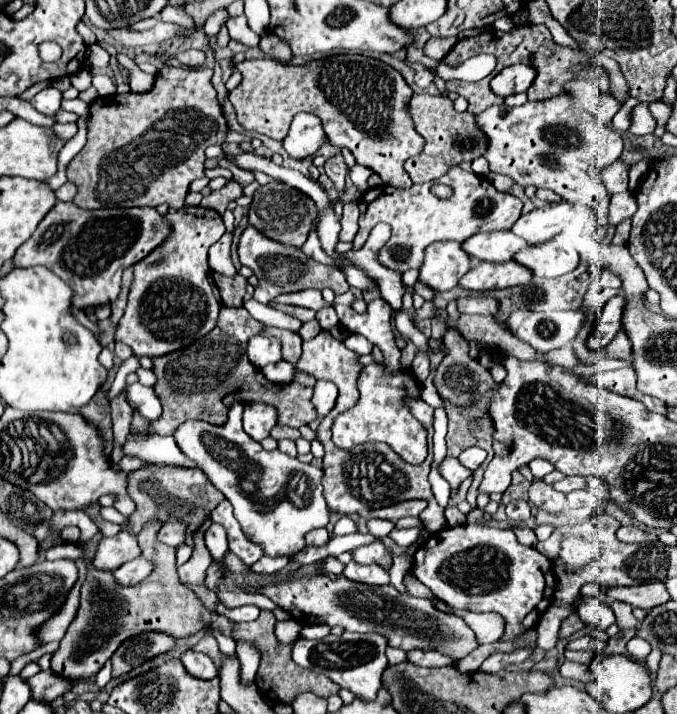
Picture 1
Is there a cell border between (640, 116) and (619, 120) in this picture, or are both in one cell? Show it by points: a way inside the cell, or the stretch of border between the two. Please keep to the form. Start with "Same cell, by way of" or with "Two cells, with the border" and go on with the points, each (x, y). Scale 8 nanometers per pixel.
Two cells, with the border (626, 134), (628, 132), (628, 129), (630, 129), (630, 123), (632, 123), (632, 121), (630, 121), (630, 111), (632, 111), (634, 107)

